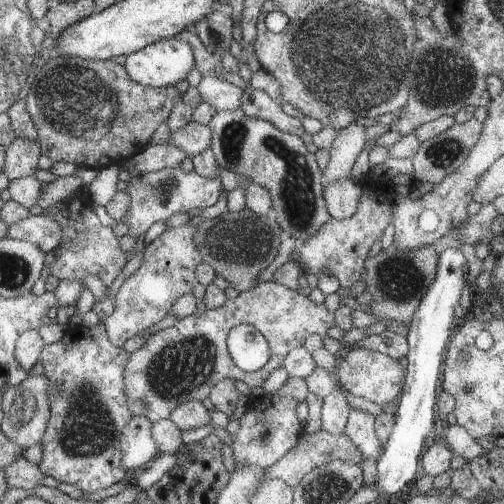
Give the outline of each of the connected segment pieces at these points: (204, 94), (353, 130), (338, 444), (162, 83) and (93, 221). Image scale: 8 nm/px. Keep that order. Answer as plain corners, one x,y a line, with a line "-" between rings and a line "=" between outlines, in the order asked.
216,75
202,77
198,86
203,101
218,111
233,111
241,108
244,88
=
352,123
346,128
337,131
330,152
330,160
322,172
322,184
334,182
344,177
350,177
350,171
356,158
366,146
366,127
=
320,430
311,435
302,434
295,447
286,452
286,454
271,467
268,467
267,470
265,470
265,474
266,478
282,479
291,487
295,487
309,470
314,470
320,465
335,461
359,464
362,460
362,454
357,453
356,446
348,435
342,433
339,438
328,431
=
174,37
129,54
124,64
137,83
145,87
169,87
186,80
194,68
194,56
188,42
=
78,167
74,175
83,180
83,186
72,197
50,206
44,213
56,219
63,231
62,244
58,246
58,258
49,264
51,274
57,276
59,280
77,280
82,288
87,287
84,277
89,274
94,274
109,287
130,259
130,254
120,247
120,237
114,233
112,227
102,225
89,198
87,188
96,178
98,171
98,169

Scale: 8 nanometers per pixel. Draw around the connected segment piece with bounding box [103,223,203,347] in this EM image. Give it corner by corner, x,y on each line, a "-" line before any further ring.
189,223
166,229
146,246
140,268
131,274
116,292
115,309
103,322
108,338
116,346
124,346
126,340
154,326
171,313
174,302
183,294
192,293
197,284
196,269
203,262
199,248
193,239
197,226

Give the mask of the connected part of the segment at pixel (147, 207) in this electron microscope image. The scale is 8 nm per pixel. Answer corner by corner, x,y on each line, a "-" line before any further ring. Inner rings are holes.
180,167
177,169
163,168
143,175
126,176
129,186
125,190
131,198
131,207
127,212
127,225
130,226
128,235
135,237
144,234
152,224
158,220
168,220
176,212
190,212
194,208
205,209
216,204
222,194
220,173
218,177
204,178
196,171
184,172

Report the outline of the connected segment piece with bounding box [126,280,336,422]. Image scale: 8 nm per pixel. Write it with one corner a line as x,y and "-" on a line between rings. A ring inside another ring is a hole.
278,281
261,282
249,291
242,291
233,299
217,309
208,309
200,316
188,315
182,317
179,322
170,328
159,330
148,340
148,343
131,354
126,366
127,397
133,416
145,416
152,422
169,419
172,412
181,404
189,400
202,401
210,397
211,390
224,379
242,380
250,388
258,388
268,378
269,374
283,366
285,356
295,348
302,347
310,334
320,334
322,338
327,336
328,330
335,326
334,313
330,312
324,303
316,304
308,296
288,288
-
238,325
252,325
262,333
271,348
269,361
259,370
247,373
239,369
232,357
229,356
227,336
230,330

